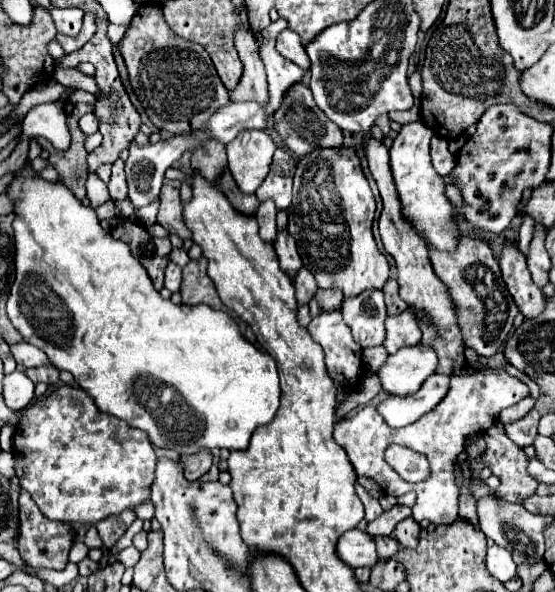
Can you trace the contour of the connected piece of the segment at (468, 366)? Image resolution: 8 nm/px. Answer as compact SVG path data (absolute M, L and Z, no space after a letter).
M364 137L364 155L368 159L368 169L380 189L380 197L382 197L382 215L380 215L380 239L382 245L386 249L386 253L390 253L396 261L396 269L398 269L398 285L400 285L400 297L414 307L414 311L418 313L416 319L420 323L422 329L422 343L428 345L430 349L436 351L438 355L438 369L436 373L442 375L472 375L478 373L480 369L480 355L476 353L476 349L468 347L462 339L462 331L458 327L458 315L456 315L456 305L452 303L450 295L448 295L448 287L436 277L432 263L428 259L428 247L424 245L424 241L420 239L420 235L412 229L412 225L402 217L402 207L398 201L398 193L394 187L394 179L392 179L392 171L390 171L390 159L388 159L388 147L378 139L378 137Z

